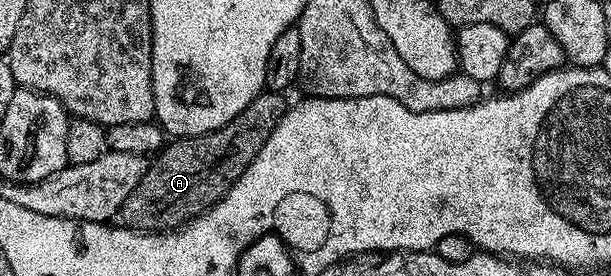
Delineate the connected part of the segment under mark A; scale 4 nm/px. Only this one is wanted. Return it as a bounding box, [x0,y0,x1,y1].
[120,90,287,232]

